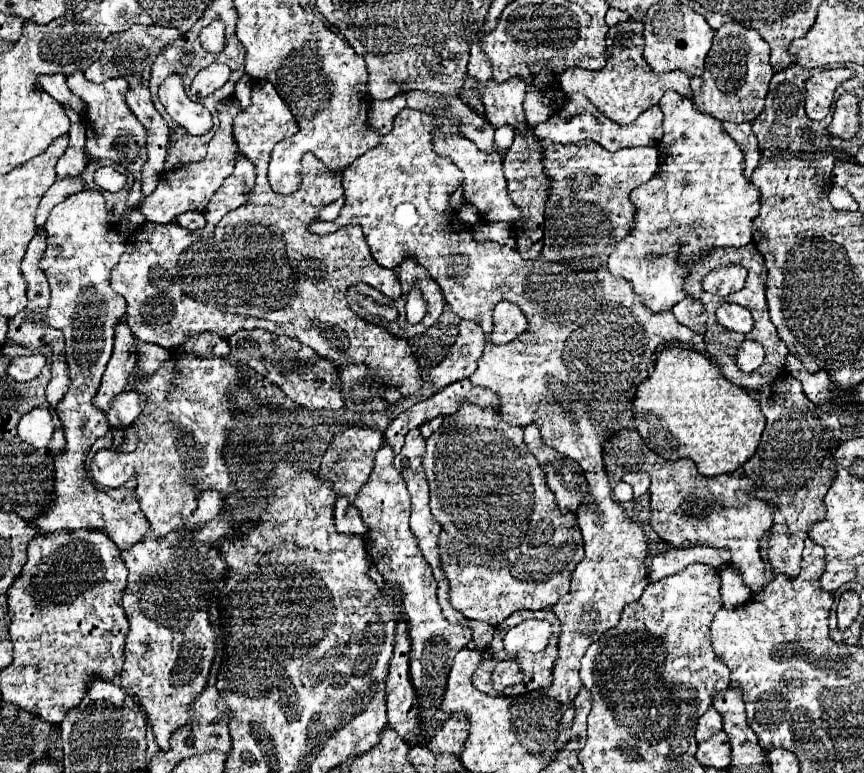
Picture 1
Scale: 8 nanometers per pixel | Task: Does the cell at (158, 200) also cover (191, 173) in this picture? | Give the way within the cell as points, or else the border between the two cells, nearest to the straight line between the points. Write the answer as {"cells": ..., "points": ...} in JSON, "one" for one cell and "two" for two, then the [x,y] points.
{"cells":"one","points":[[167,194],[183,188]]}

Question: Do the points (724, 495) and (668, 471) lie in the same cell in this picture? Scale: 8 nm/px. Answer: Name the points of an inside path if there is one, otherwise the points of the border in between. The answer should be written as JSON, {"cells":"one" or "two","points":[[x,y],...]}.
{"cells":"one","points":[[717,498]]}

